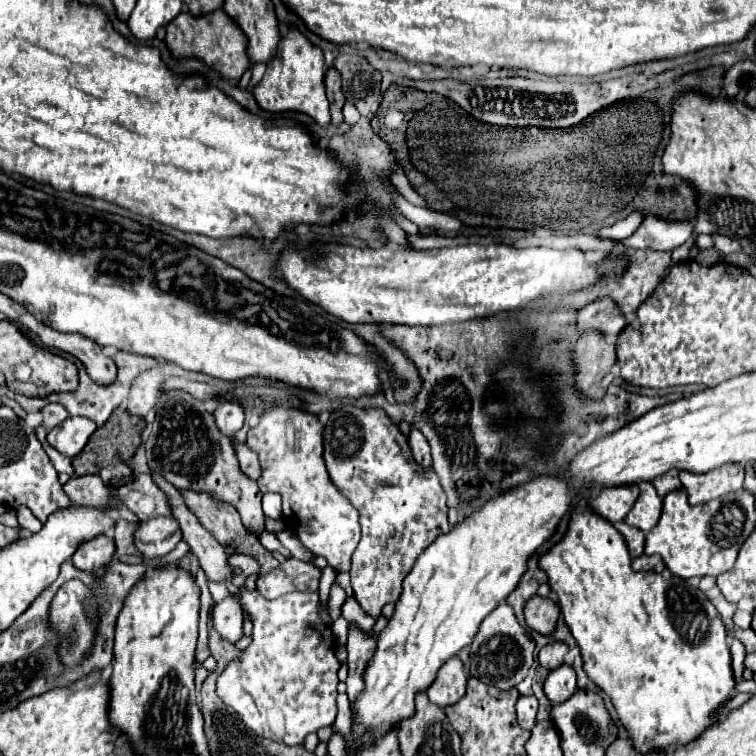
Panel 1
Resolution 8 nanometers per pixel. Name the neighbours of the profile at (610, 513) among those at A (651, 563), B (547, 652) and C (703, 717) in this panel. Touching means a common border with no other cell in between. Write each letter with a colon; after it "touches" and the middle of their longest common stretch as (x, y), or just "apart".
A: apart
B: apart
C: touches (598, 514)

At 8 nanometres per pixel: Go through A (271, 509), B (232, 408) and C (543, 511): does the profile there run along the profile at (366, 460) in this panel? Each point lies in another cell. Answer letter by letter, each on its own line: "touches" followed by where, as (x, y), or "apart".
A: apart
B: apart
C: touches (415, 563)

